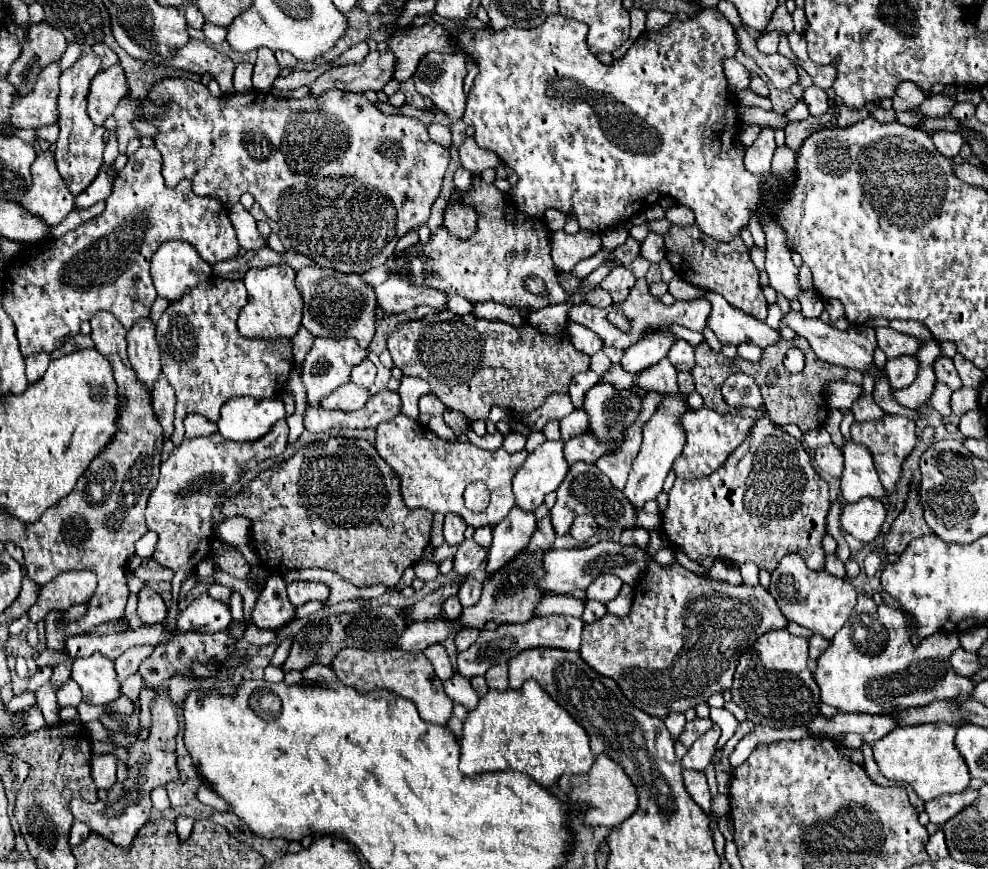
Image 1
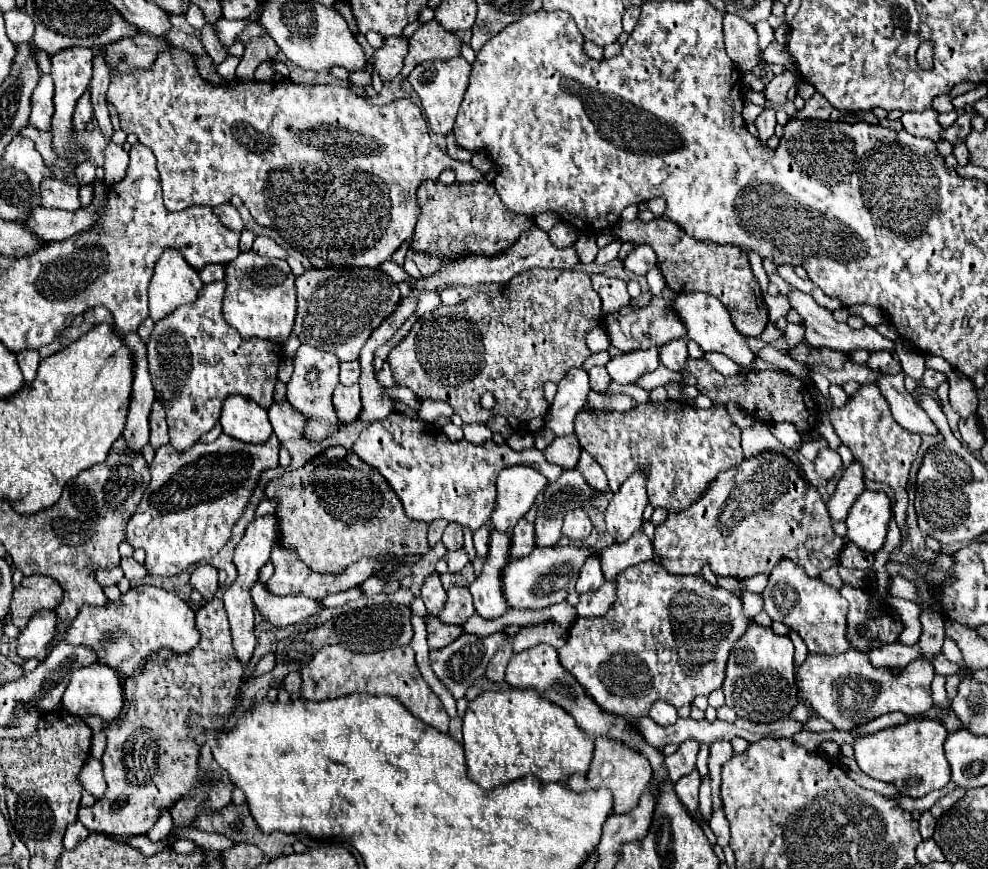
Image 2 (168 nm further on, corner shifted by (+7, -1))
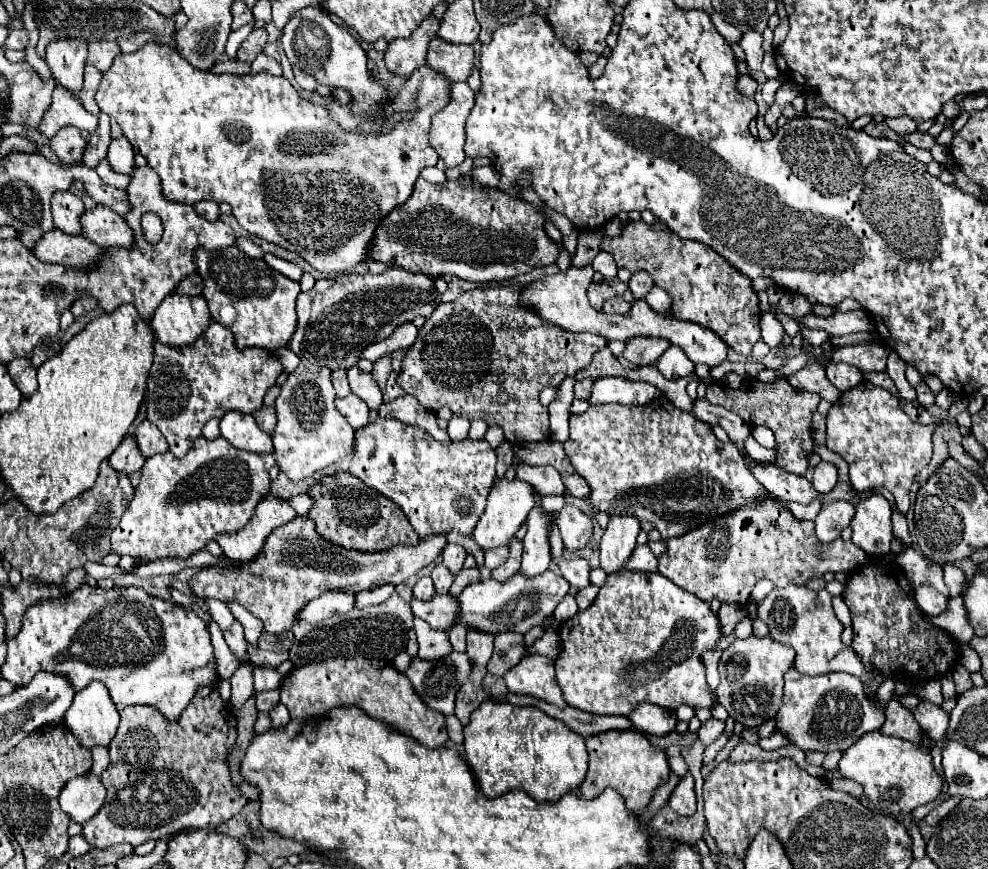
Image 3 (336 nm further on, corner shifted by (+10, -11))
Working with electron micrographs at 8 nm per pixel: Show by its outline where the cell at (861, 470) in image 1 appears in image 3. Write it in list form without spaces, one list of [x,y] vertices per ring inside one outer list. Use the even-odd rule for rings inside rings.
[[[834,501],[826,507],[822,507],[818,517],[814,519],[816,537],[822,543],[832,543],[834,539],[840,537],[842,529],[850,525],[852,515],[854,515],[854,505],[850,505],[846,501]]]

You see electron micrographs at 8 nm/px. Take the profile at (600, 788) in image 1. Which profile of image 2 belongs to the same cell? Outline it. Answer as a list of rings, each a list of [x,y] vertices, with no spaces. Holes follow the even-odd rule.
[[[597,739],[589,771],[583,773],[583,775],[571,775],[567,779],[567,787],[571,791],[577,791],[577,793],[607,787],[613,793],[613,811],[615,813],[627,813],[639,803],[639,797],[641,797],[643,789],[651,781],[651,773],[653,773],[651,765],[643,755],[639,757],[639,753],[633,753],[633,749],[629,749],[627,745],[623,745],[619,741]]]

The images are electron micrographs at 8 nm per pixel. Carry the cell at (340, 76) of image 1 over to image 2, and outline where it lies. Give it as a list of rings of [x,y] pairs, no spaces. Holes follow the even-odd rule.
[[[391,37],[385,39],[385,43],[373,51],[373,55],[369,57],[367,65],[369,65],[369,73],[379,75],[379,79],[385,81],[393,81],[401,69],[403,69],[403,59],[407,55],[407,41],[401,37]]]

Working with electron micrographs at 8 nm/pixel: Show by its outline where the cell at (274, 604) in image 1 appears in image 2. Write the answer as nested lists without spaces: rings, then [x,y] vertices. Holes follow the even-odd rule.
[[[257,581],[251,587],[251,595],[253,595],[253,603],[255,603],[259,615],[263,617],[263,621],[267,621],[275,627],[295,625],[321,609],[319,603],[309,597],[271,595],[269,589],[265,587],[265,583],[261,583],[261,581]]]

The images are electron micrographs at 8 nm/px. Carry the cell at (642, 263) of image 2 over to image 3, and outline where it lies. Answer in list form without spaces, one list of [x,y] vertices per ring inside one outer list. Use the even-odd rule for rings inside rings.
[[[638,271],[638,273],[634,273],[634,275],[632,275],[632,279],[630,279],[628,287],[630,287],[630,291],[632,291],[634,299],[644,299],[644,297],[646,297],[646,293],[654,287],[654,283],[652,283],[650,275],[646,275],[644,271]]]

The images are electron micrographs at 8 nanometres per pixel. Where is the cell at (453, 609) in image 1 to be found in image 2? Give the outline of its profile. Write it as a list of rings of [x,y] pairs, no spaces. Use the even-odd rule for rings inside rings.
[[[433,573],[425,579],[423,587],[421,587],[421,597],[425,601],[425,607],[427,607],[427,613],[429,615],[439,615],[439,609],[443,609],[445,601],[447,601],[447,595],[445,595],[445,589],[441,587],[441,581],[439,581],[439,575]]]

